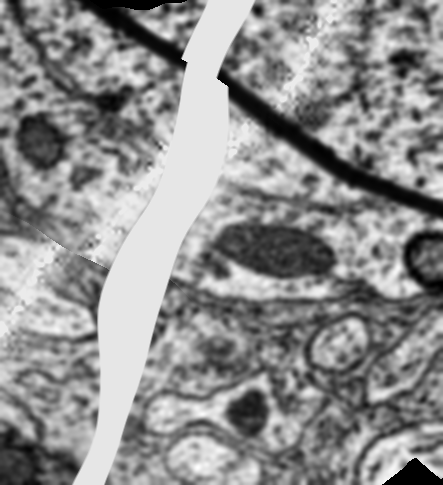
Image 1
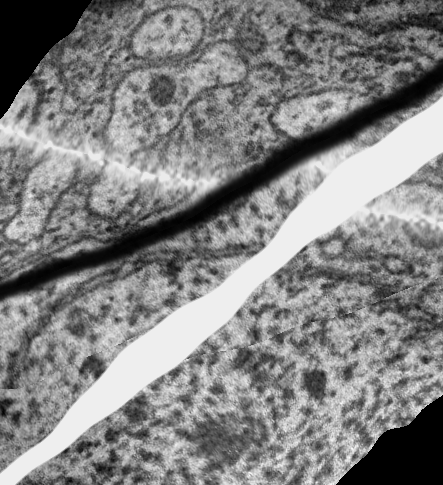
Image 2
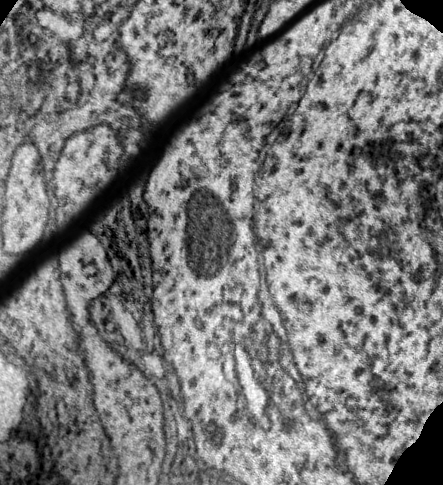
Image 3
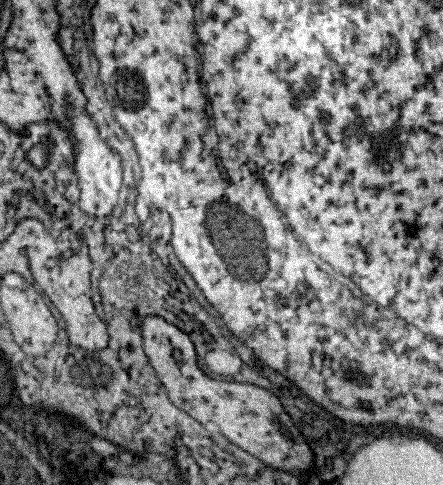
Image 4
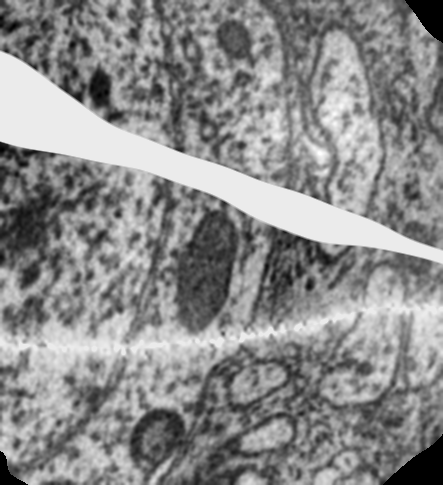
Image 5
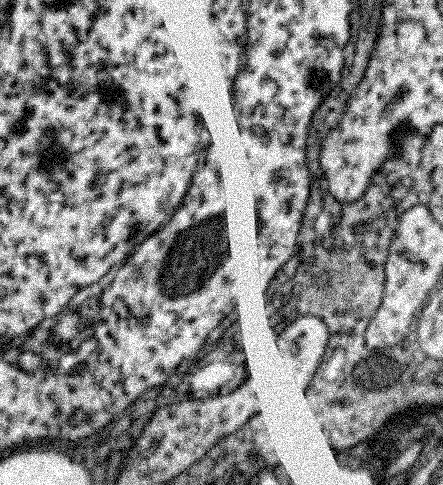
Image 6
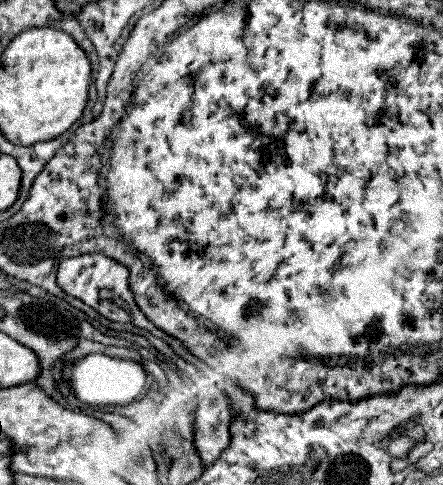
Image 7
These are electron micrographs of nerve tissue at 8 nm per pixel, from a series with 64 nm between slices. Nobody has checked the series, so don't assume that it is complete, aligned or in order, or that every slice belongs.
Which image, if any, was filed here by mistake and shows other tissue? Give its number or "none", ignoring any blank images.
7

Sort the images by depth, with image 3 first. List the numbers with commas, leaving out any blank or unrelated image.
3, 6, 4, 5, 2, 1

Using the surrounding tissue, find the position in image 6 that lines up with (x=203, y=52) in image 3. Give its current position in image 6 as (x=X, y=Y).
(x=389, y=83)

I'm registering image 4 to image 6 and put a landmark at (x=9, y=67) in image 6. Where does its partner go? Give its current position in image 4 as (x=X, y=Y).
(x=409, y=70)

